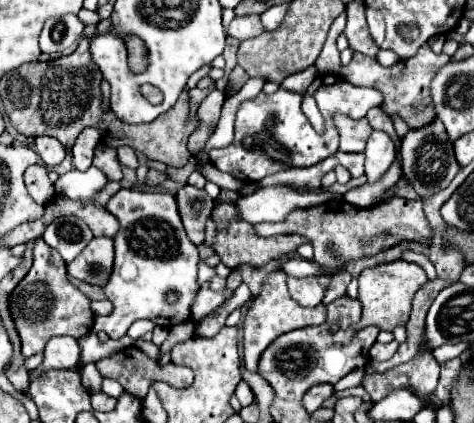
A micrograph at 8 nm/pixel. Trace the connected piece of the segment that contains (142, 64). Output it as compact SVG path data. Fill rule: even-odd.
M135 35L126 39L128 63L133 73L143 72L147 68L147 49L144 42Z

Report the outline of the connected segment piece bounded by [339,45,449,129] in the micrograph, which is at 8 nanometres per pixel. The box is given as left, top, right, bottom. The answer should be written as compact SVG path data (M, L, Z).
M423 45L415 57L399 61L393 67L383 67L379 61L363 53L353 53L351 63L347 67L341 67L339 75L351 85L379 89L383 93L381 109L387 115L399 115L409 129L421 129L425 125L431 125L437 117L431 103L431 79L439 73L439 67L443 67L443 63L449 63L449 57L445 53L433 53L429 45Z

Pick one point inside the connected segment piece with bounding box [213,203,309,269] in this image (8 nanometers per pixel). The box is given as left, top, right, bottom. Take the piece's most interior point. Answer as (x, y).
(237, 243)

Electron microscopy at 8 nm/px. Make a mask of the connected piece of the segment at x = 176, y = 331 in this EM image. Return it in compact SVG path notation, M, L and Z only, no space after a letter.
M187 321L187 323L181 323L181 325L175 325L169 329L169 337L165 339L165 343L159 347L159 357L163 359L177 343L183 343L187 339L193 337L193 321Z

